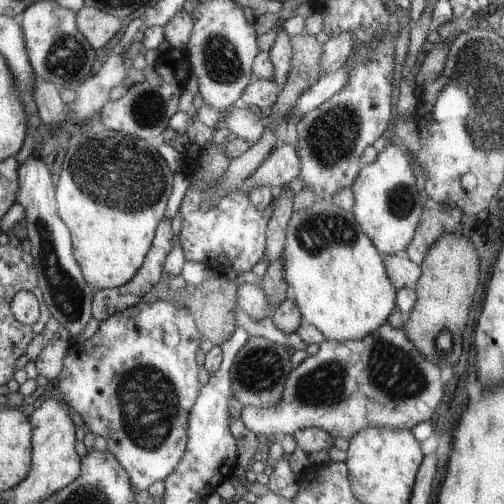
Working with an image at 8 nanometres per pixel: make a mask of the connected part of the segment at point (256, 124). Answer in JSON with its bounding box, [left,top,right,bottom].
[221,103,265,143]

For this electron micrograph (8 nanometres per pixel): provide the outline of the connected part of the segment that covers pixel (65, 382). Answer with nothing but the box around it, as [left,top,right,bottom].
[60,301,202,492]

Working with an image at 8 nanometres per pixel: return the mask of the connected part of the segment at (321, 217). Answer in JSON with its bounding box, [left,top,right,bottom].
[282,198,398,342]

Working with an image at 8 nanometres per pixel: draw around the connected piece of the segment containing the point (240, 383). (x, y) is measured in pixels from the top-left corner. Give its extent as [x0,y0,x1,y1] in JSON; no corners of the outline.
[231,336,294,408]

